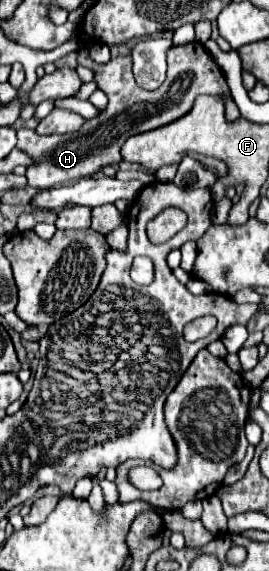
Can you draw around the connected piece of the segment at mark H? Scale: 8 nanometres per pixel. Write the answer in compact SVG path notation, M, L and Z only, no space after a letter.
M199 42L183 44L183 46L171 46L167 52L167 78L161 84L161 88L149 92L137 86L131 72L131 58L119 56L109 60L107 64L97 64L91 60L87 46L81 46L77 50L77 62L79 66L85 66L93 70L97 86L107 94L109 104L107 108L93 120L87 120L81 130L73 134L53 134L53 136L39 136L35 130L17 130L17 148L25 150L29 156L37 160L35 166L27 168L27 182L33 188L53 188L61 184L71 184L73 180L87 178L101 170L103 166L113 166L121 162L121 146L123 142L133 136L147 130L153 130L161 126L163 122L171 122L175 118L181 118L187 114L193 106L195 96L199 94L225 94L225 116L227 120L235 120L239 116L239 110L233 100L229 100L229 88L223 76L223 70L207 56L205 48Z

